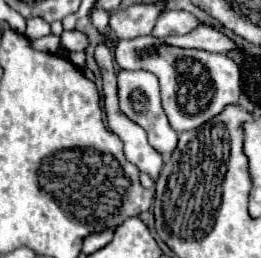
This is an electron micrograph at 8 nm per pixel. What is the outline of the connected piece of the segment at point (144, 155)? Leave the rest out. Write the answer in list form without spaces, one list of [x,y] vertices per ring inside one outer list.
[[[100,44],[96,48],[96,60],[102,68],[102,76],[104,76],[104,106],[106,106],[106,118],[108,118],[108,126],[110,130],[124,142],[124,154],[128,158],[128,162],[136,164],[140,168],[140,172],[148,172],[154,180],[158,178],[164,158],[160,152],[156,152],[156,148],[152,148],[146,140],[146,132],[134,124],[132,120],[128,120],[116,102],[116,74],[112,68],[112,54],[110,50]]]

